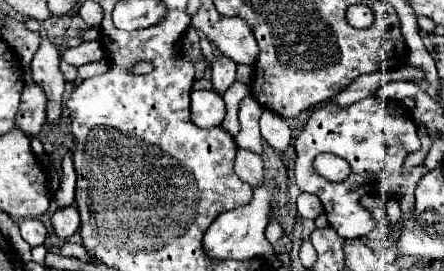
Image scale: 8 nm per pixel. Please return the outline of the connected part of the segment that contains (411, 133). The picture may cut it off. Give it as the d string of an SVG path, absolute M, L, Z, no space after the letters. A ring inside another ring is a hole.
M369 96L369 98L363 98L347 108L339 108L335 104L325 104L321 108L317 108L311 118L307 120L307 126L305 130L299 134L299 138L295 140L295 152L297 152L297 164L295 164L295 178L297 178L297 184L301 188L301 192L311 192L315 196L319 196L319 200L323 202L325 206L325 212L327 212L327 220L329 220L329 226L335 228L335 232L345 238L345 240L355 240L355 238L361 238L365 234L369 234L373 230L373 226L377 224L375 218L371 216L369 210L365 210L363 206L359 206L359 198L363 194L369 194L369 192L377 192L377 194L383 194L385 196L399 196L399 202L401 202L401 210L403 212L409 212L413 210L413 190L417 186L417 182L421 180L421 176L425 174L423 168L413 168L411 172L403 172L403 160L411 154L411 152L417 152L421 146L419 146L419 134L417 134L417 128L415 128L415 122L411 120L409 112L399 106L399 102L395 100L385 100L381 96ZM321 152L331 152L335 156L341 156L343 160L349 162L351 166L351 174L345 182L341 184L333 184L333 182L327 182L325 178L317 176L311 168L313 164L313 158Z

